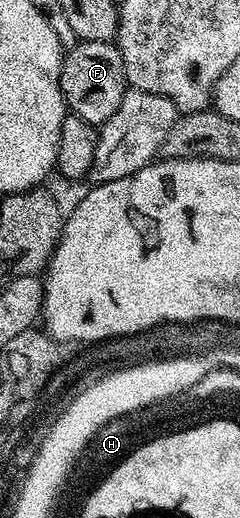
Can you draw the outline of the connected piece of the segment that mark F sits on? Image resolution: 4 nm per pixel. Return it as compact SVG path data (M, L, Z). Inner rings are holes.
M77 40L73 49L64 53L64 62L60 68L60 86L64 92L65 106L75 116L86 119L86 123L101 126L118 111L122 95L126 88L122 55L112 41Z

